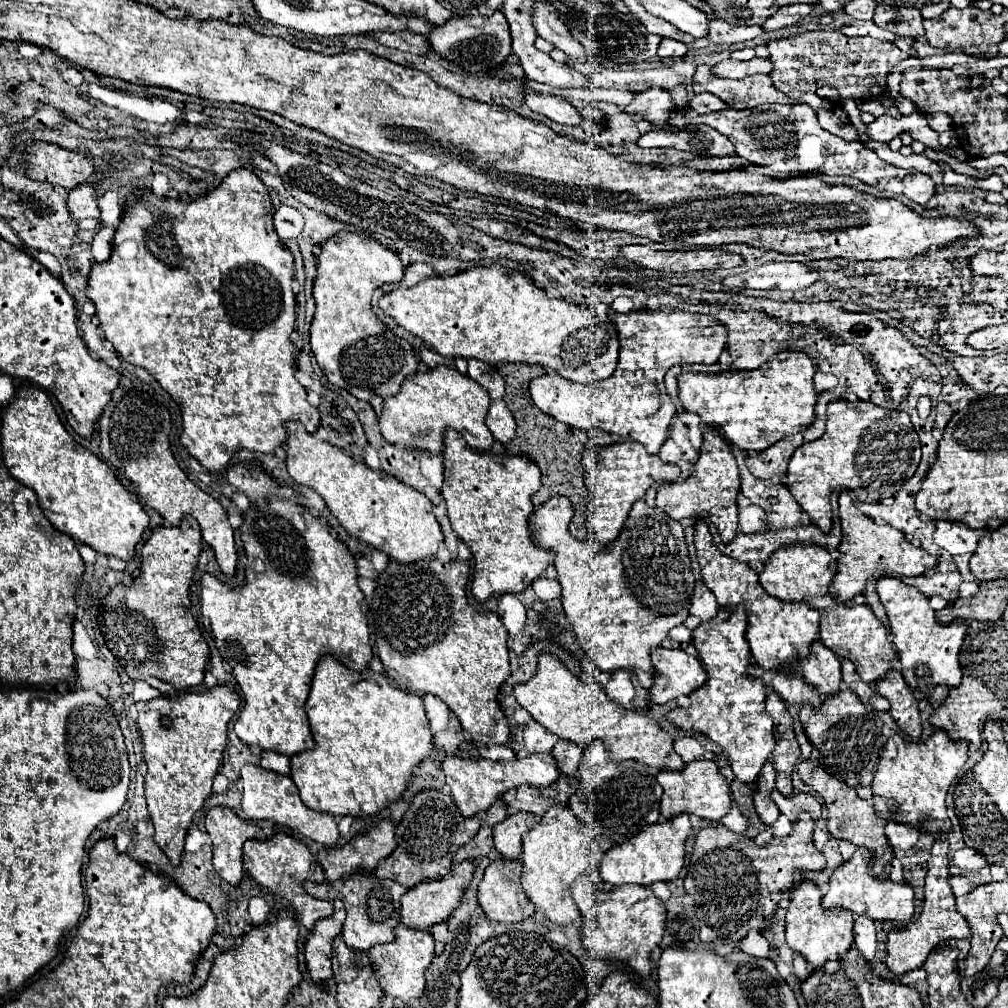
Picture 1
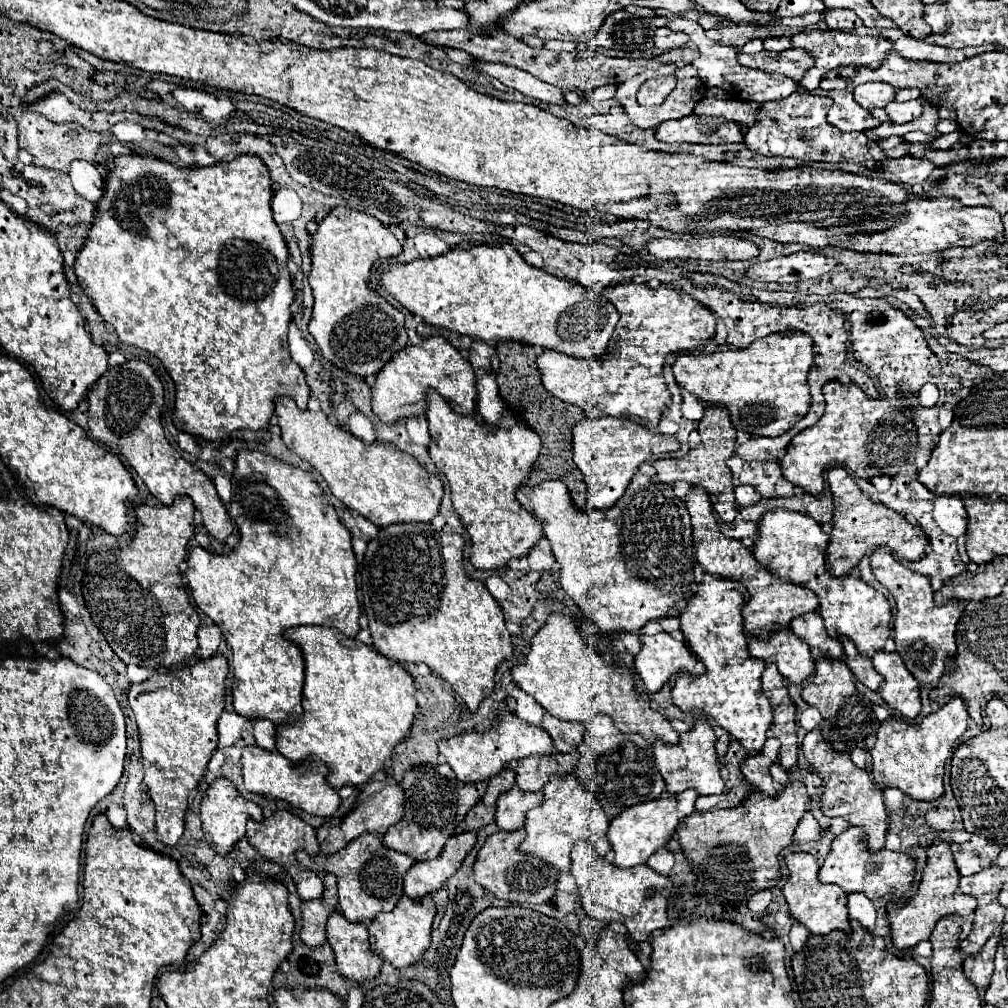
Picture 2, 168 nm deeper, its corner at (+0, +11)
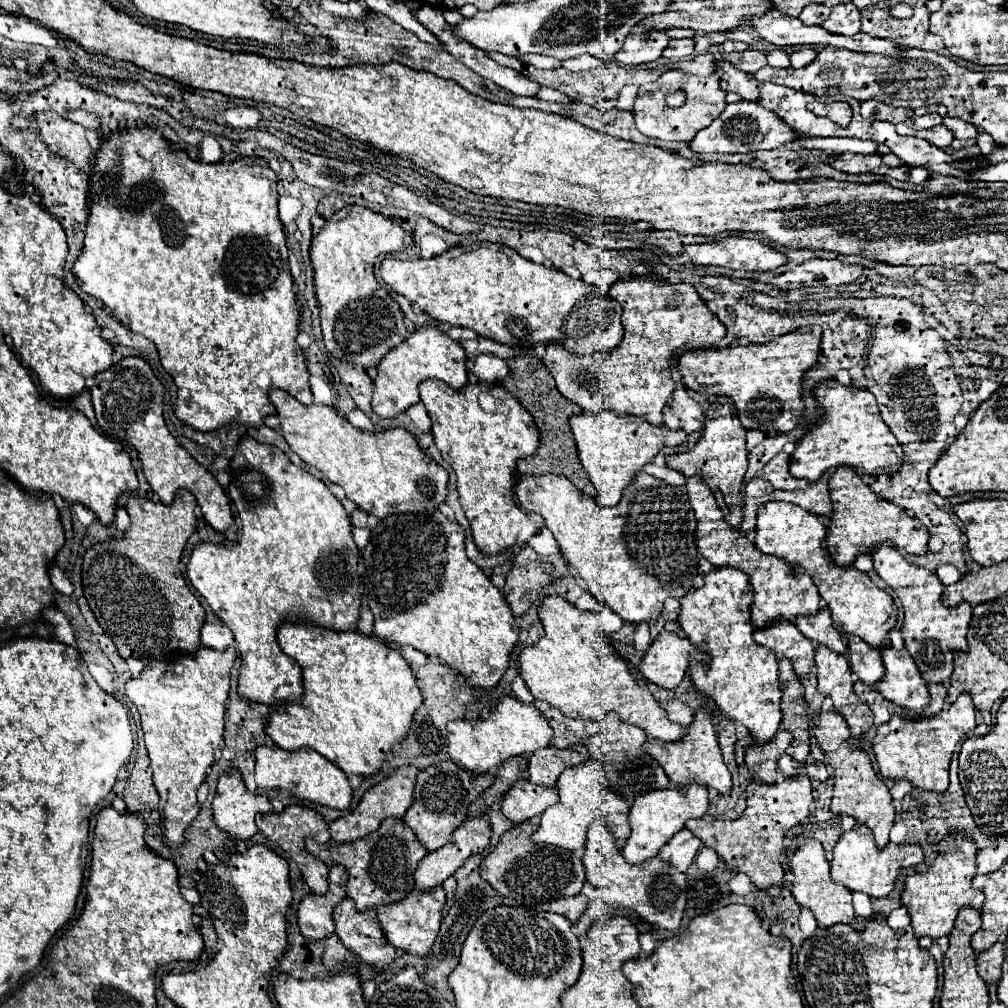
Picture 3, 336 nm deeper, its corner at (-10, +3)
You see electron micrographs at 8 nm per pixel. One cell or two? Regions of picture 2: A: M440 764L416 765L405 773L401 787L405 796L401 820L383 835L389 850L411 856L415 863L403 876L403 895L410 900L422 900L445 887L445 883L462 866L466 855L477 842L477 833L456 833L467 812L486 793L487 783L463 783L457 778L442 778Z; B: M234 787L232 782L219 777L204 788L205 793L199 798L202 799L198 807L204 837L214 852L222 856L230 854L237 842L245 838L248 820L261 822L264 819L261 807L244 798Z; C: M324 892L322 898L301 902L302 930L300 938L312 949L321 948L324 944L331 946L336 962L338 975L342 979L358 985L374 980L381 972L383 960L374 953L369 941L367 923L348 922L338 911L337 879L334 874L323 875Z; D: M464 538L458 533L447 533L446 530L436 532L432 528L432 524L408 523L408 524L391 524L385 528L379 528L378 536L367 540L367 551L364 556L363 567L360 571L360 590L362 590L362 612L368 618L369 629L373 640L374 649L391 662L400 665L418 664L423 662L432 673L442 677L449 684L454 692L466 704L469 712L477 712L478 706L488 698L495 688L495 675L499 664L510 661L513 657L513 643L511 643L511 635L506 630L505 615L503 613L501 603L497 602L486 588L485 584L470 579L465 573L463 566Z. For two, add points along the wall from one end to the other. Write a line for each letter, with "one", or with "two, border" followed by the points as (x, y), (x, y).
A: two, border (455, 834), (445, 842), (441, 851), (433, 859), (415, 862)
B: one
C: two, border (337, 911), (335, 910), (327, 918), (325, 924), (327, 942)
D: one

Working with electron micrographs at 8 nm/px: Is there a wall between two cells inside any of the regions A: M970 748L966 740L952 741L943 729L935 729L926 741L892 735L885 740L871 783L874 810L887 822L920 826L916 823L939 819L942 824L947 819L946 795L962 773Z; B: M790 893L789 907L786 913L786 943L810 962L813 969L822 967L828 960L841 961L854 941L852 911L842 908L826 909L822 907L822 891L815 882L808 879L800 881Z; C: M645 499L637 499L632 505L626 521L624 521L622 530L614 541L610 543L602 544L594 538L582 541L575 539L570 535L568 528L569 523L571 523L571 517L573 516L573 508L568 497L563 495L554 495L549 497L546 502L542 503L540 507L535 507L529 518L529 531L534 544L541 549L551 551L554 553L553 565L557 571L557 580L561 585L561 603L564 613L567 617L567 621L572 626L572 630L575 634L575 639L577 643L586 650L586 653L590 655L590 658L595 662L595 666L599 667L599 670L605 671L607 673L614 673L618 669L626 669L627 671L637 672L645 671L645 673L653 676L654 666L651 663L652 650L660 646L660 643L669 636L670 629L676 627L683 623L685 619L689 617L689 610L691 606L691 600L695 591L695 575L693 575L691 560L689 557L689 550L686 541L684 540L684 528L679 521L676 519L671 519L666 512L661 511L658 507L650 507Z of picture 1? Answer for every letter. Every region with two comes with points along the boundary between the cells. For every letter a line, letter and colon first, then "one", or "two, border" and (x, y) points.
A: one
B: one
C: one

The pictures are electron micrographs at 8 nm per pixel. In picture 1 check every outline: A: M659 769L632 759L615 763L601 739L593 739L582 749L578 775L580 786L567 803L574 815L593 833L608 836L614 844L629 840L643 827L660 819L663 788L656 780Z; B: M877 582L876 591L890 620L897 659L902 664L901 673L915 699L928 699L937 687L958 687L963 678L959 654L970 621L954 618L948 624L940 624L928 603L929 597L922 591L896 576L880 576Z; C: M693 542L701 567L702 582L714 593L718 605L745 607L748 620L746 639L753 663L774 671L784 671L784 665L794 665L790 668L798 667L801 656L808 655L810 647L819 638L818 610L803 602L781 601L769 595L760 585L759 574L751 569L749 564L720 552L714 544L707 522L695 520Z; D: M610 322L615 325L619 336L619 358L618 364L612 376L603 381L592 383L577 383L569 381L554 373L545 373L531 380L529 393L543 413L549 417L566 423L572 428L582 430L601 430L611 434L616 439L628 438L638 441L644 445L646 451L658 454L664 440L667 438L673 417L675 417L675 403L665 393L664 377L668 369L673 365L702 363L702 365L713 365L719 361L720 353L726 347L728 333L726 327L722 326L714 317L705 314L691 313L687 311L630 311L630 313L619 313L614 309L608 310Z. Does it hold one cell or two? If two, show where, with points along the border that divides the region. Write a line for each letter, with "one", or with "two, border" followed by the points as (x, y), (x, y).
A: one
B: one
C: one
D: one

